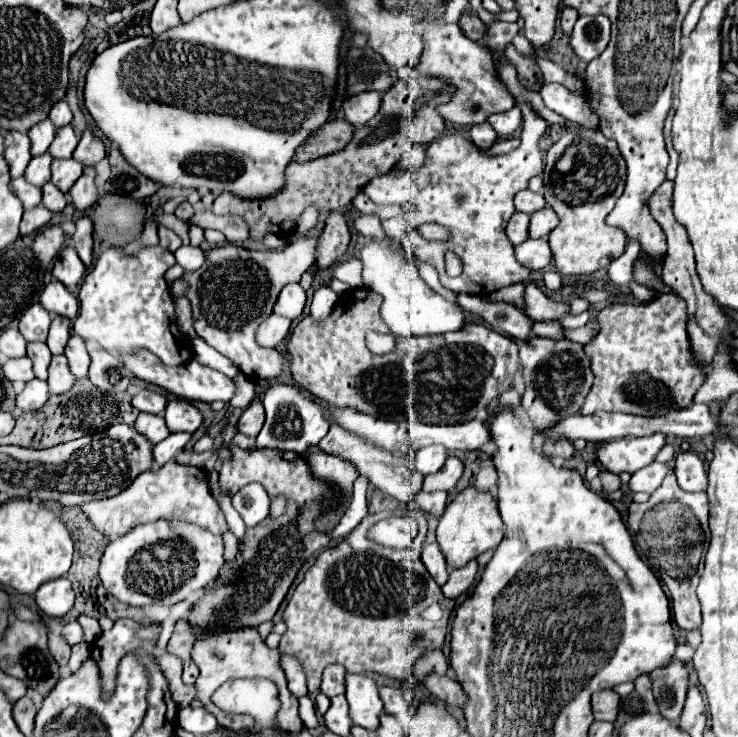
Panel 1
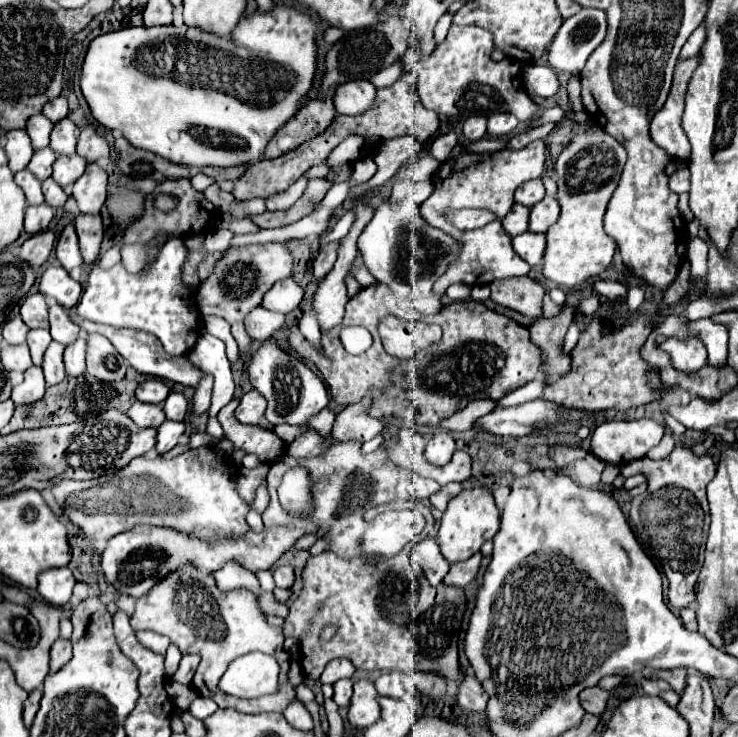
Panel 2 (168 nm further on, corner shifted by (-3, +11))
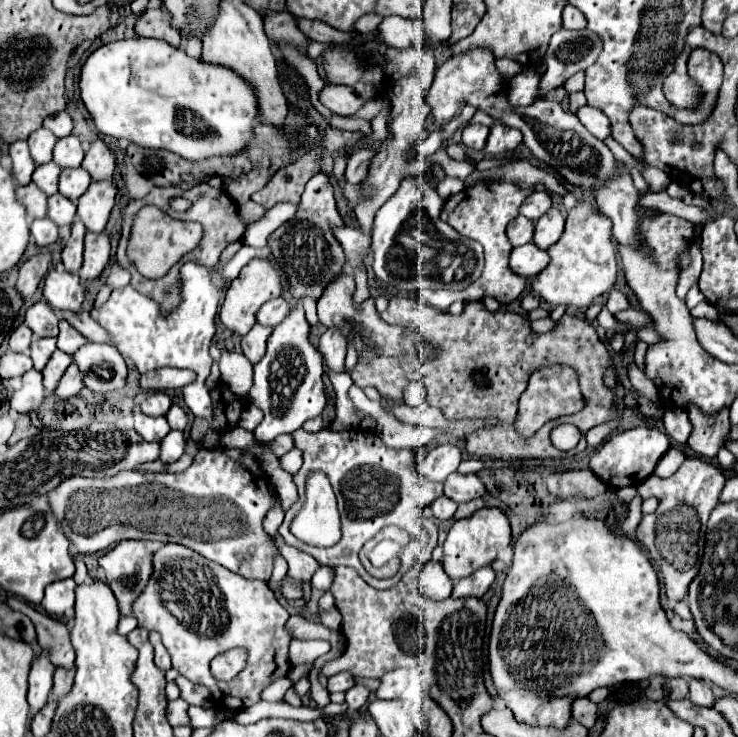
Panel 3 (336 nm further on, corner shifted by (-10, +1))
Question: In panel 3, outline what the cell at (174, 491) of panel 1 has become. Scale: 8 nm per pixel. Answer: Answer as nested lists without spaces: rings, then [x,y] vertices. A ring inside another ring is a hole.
[[[214,447],[214,449],[200,449],[194,457],[194,463],[182,471],[182,473],[146,473],[146,471],[122,471],[110,479],[86,479],[86,477],[70,477],[66,481],[62,481],[56,489],[52,489],[48,493],[50,499],[50,507],[54,511],[54,515],[58,517],[64,535],[76,545],[76,549],[80,553],[96,553],[96,551],[104,551],[108,547],[118,545],[120,541],[126,539],[150,539],[150,541],[160,541],[160,543],[180,543],[184,547],[190,547],[192,551],[200,553],[202,557],[206,557],[208,561],[214,561],[226,569],[230,569],[232,573],[238,573],[246,579],[260,579],[260,581],[268,581],[272,577],[272,563],[274,563],[274,547],[266,535],[266,531],[262,529],[262,519],[268,513],[268,509],[274,505],[272,499],[272,491],[270,491],[270,483],[268,483],[268,475],[262,471],[260,463],[252,457],[252,455],[244,455],[242,449],[226,449],[226,447]]]

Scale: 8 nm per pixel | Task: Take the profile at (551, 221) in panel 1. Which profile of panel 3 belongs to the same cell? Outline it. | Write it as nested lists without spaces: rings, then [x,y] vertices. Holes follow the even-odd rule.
[[[552,207],[550,211],[546,211],[536,223],[536,231],[534,231],[534,243],[540,249],[548,249],[550,245],[554,245],[562,233],[564,233],[564,215],[558,207]]]

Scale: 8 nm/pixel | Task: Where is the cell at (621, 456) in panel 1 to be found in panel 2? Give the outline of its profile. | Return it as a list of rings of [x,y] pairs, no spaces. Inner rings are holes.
[[[653,419],[635,421],[605,421],[591,435],[591,453],[615,467],[641,459],[653,449],[665,429]]]

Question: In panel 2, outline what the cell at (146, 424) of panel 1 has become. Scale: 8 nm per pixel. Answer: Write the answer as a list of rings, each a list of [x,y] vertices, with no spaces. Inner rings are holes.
[[[135,401],[127,415],[141,427],[159,427],[163,421],[165,421],[165,413],[163,413],[163,405],[147,405],[147,403],[141,403],[141,401]]]

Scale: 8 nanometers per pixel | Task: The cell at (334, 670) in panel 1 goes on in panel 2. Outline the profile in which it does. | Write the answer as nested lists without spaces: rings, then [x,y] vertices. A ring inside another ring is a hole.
[[[333,659],[327,667],[325,667],[325,671],[321,673],[321,677],[319,677],[319,681],[321,683],[335,683],[335,681],[339,681],[339,679],[349,679],[349,677],[353,677],[353,673],[355,673],[355,667],[353,667],[353,663],[349,661],[349,659]]]

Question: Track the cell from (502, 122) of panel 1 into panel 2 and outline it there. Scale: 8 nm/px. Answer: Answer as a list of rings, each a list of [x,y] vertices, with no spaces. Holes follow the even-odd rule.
[[[493,113],[487,123],[487,135],[489,137],[503,137],[515,131],[519,121],[511,113]]]

